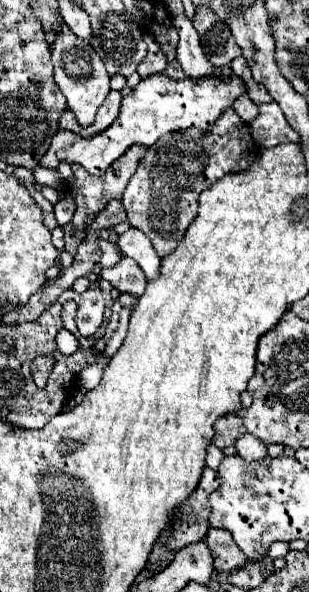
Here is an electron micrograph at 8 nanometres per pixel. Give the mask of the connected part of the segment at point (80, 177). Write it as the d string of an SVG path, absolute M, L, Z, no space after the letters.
M133 144L133 146L131 146L119 160L115 160L115 162L107 168L107 172L105 172L103 176L93 176L93 174L89 174L83 166L73 164L73 176L71 176L69 180L65 180L65 192L67 192L67 194L75 200L75 204L77 204L77 210L75 210L75 216L73 216L73 224L75 224L75 228L85 230L87 216L101 212L103 206L105 206L109 200L113 200L113 198L121 198L121 194L125 192L125 186L129 184L131 176L135 174L135 170L137 170L139 162L143 160L145 152L147 152L145 146L141 146L141 144Z

